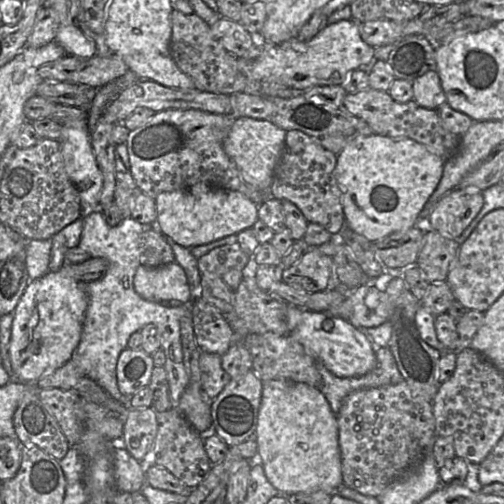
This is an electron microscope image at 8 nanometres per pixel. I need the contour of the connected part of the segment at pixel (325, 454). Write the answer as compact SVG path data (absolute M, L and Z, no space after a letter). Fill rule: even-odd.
M286 379L262 381L262 398L255 432L257 459L268 481L289 496L323 490L330 495L343 485L336 414L321 391Z

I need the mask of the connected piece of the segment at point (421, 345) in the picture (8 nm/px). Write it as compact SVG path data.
M393 277L389 281L386 294L391 302L390 322L392 326L388 346L395 358L398 370L414 395L422 396L433 404L434 397L441 385L438 381L438 364L441 353L427 344L419 334L415 314L421 306L421 301L412 294L406 281L401 277Z

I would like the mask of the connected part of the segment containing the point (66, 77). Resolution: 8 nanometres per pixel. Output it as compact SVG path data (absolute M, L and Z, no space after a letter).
M113 53L110 57L94 55L91 58L66 55L43 65L38 73L43 81L81 83L101 88L128 71L129 68L122 58Z

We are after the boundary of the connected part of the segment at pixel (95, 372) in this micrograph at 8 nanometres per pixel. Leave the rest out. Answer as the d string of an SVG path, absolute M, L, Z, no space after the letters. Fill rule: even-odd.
M100 210L84 217L84 228L79 247L86 251L90 258L105 258L108 261L106 273L99 279L83 284L88 298L88 306L83 323L83 330L78 347L71 359L77 365L82 376L99 384L107 393L119 402L126 402L117 384L116 367L119 355L127 348L130 336L140 331L147 324L155 324L161 334L161 347L166 361L169 395L172 409L178 409L182 393L190 383L183 362L183 351L180 334L180 318L186 305L168 305L145 300L134 289L133 279L139 259L138 240L148 228L156 225L145 225L135 219L123 218L117 226L109 226Z

